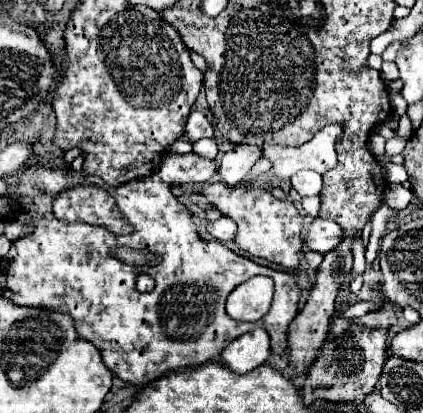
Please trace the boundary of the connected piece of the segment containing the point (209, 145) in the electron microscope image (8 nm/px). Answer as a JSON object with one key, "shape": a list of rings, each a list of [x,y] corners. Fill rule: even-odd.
{"shape":[[[215,138],[199,140],[199,142],[193,144],[193,152],[199,154],[199,156],[203,156],[203,158],[211,158],[211,160],[215,160],[215,156],[217,156],[217,152],[219,152],[219,148],[217,148],[217,140],[215,140]]]}

